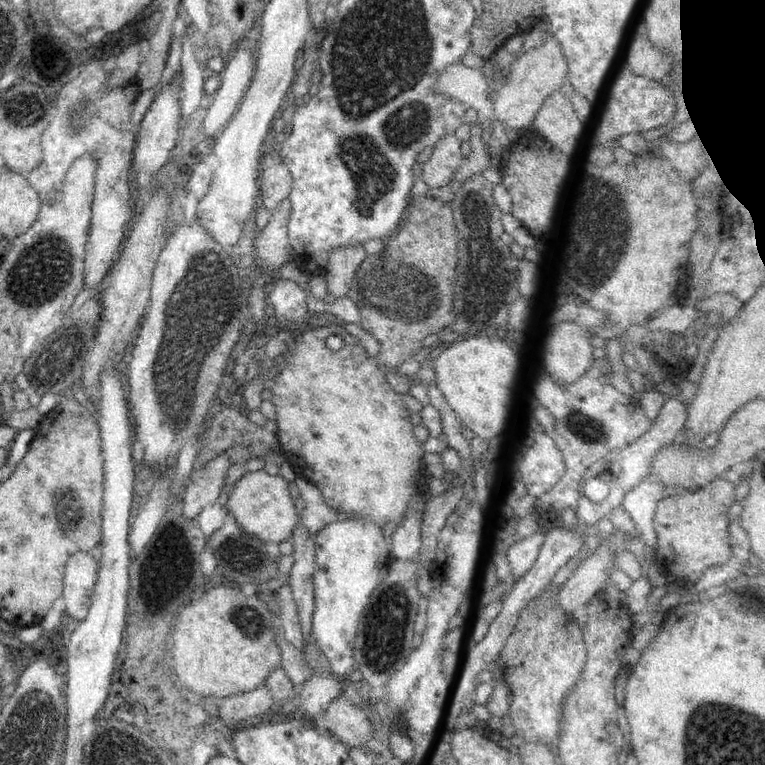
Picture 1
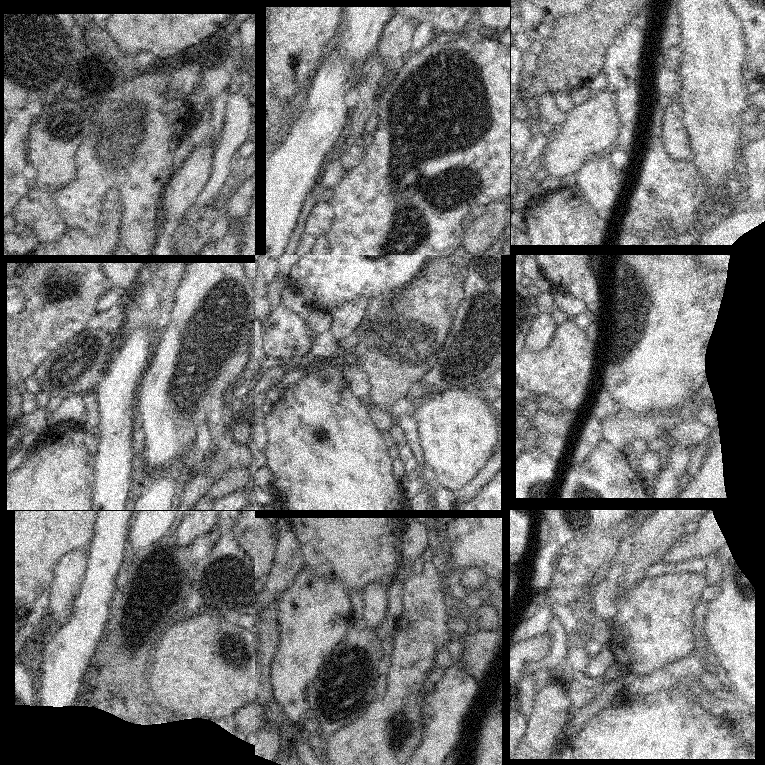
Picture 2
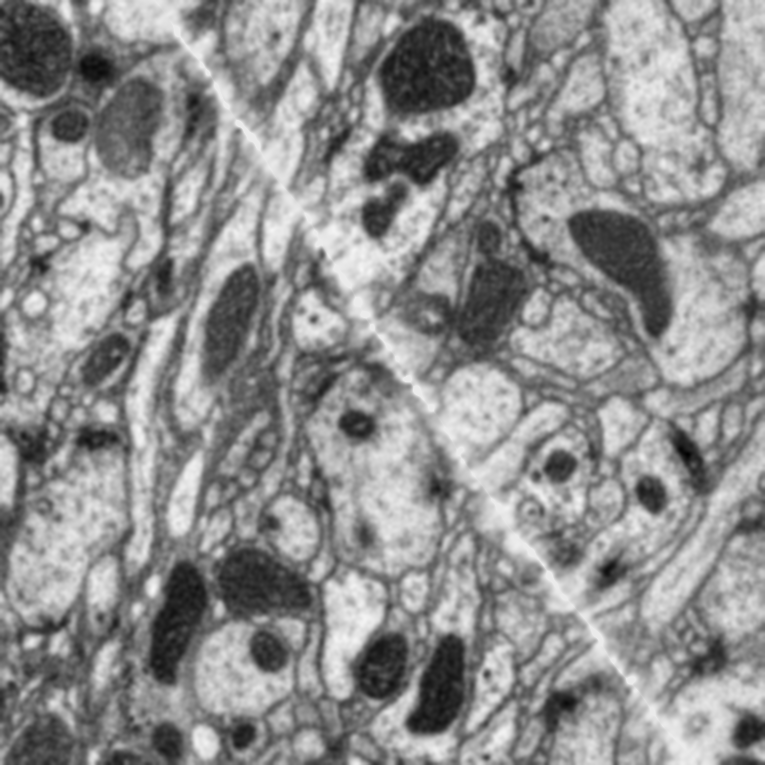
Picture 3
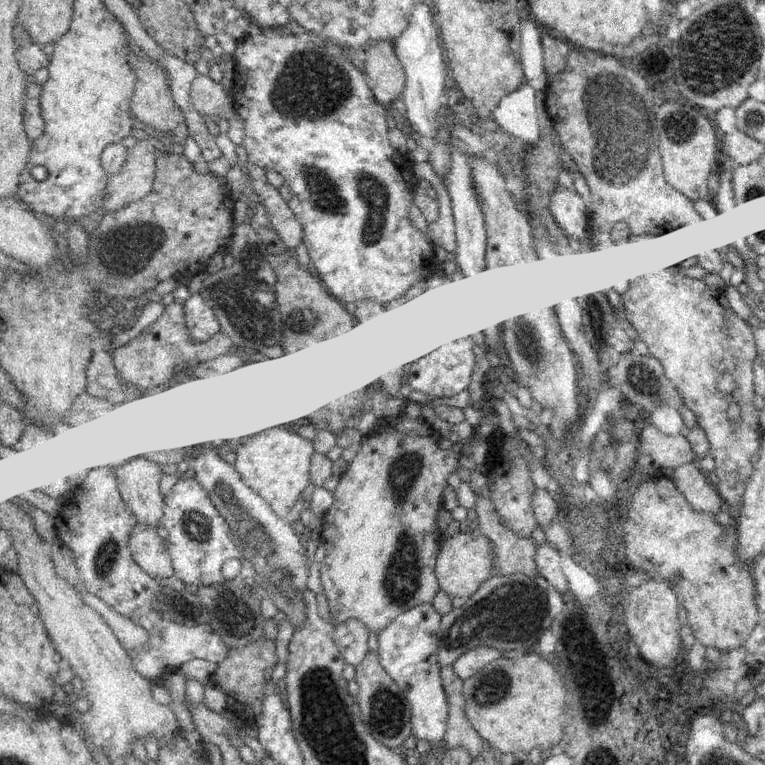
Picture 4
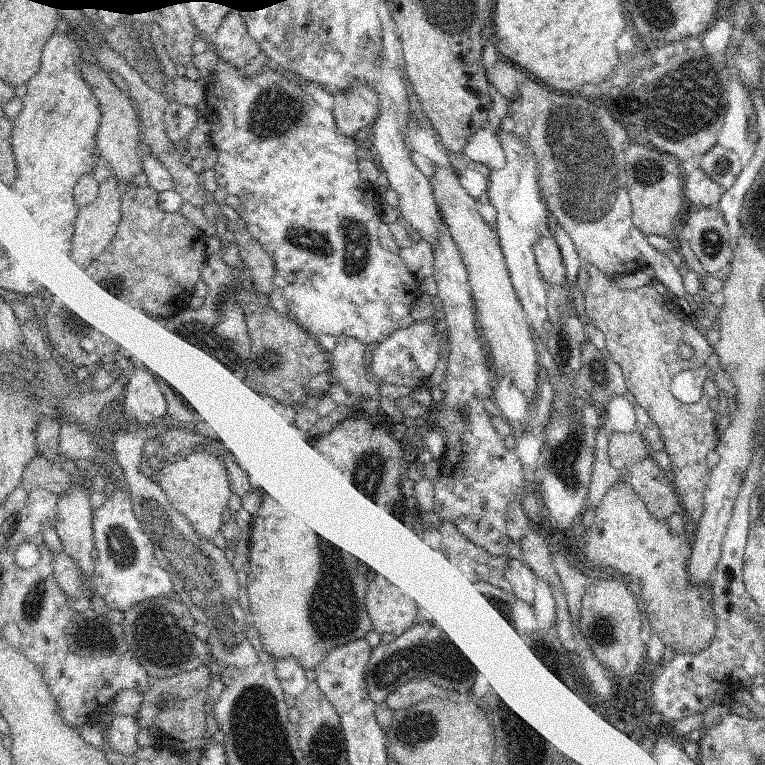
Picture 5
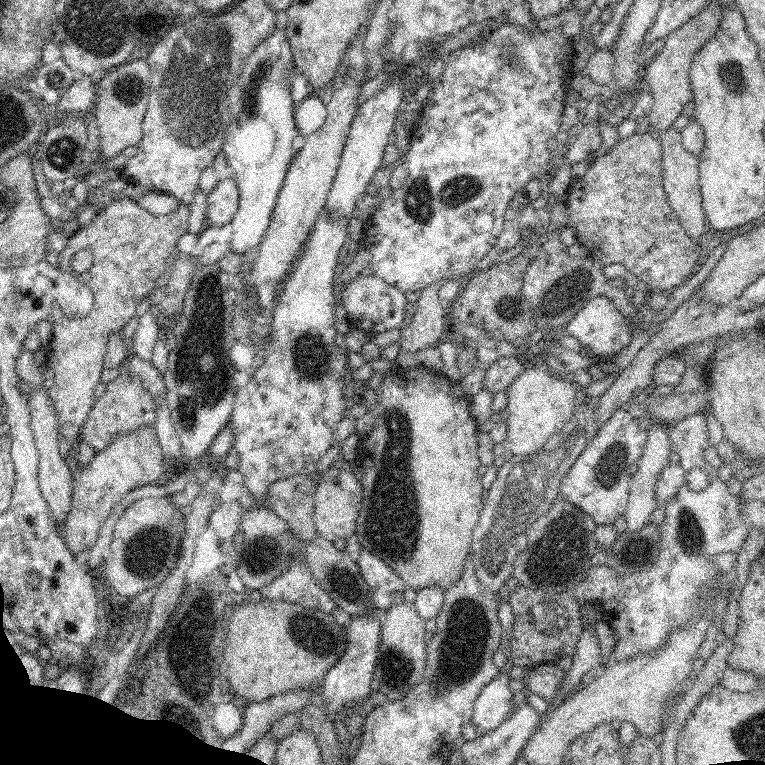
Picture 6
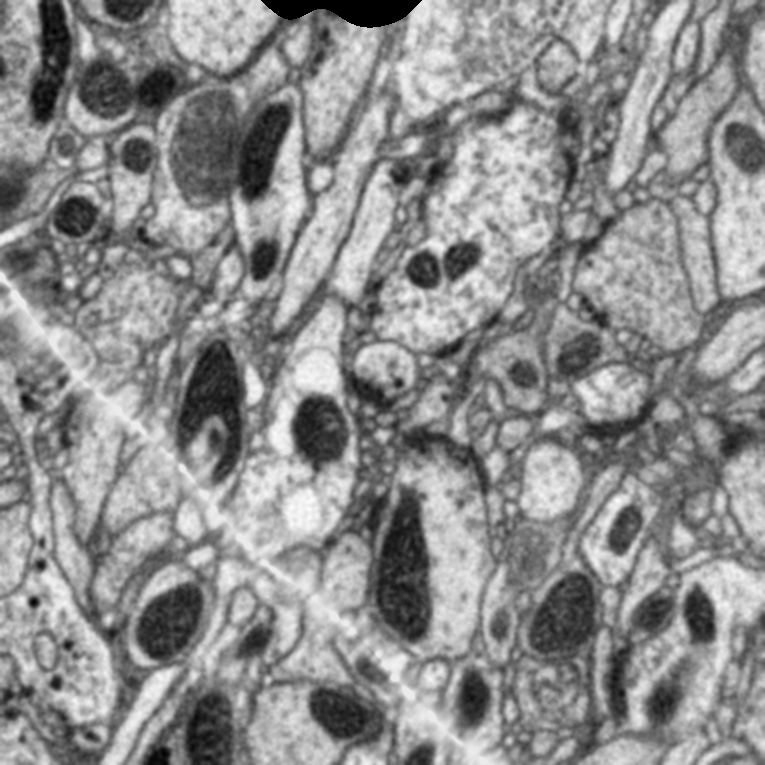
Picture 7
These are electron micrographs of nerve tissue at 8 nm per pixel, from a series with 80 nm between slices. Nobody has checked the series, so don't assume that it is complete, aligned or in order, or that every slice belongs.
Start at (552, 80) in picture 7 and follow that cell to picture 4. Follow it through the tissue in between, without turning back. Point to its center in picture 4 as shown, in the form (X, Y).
(260, 2)

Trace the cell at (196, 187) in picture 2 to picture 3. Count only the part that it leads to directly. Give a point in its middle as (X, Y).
(184, 197)

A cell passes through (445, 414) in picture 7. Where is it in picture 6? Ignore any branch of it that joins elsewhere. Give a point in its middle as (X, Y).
(425, 330)

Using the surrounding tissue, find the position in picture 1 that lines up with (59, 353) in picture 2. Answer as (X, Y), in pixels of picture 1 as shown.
(47, 344)

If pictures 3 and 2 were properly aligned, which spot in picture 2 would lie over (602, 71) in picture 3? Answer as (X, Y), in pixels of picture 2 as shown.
(623, 109)

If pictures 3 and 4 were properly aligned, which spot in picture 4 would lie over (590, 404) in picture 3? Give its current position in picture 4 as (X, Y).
(167, 460)

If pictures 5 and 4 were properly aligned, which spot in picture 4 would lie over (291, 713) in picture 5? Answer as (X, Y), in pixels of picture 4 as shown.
(355, 688)

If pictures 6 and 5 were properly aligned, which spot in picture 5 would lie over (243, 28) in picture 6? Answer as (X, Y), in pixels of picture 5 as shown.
(533, 105)

